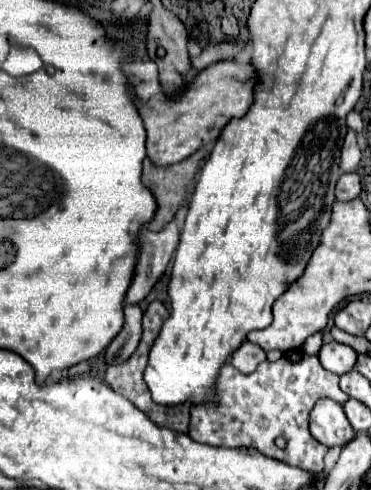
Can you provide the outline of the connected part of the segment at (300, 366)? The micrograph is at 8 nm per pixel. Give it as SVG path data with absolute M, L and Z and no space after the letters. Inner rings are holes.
M302 354L300 360L292 362L286 356L276 362L262 362L258 370L252 374L238 372L232 364L226 364L218 378L218 404L194 406L190 410L190 432L188 436L200 444L210 446L226 446L226 448L256 448L268 458L278 462L322 472L324 470L324 454L326 446L320 446L308 430L308 416L314 404L320 398L330 398L338 404L348 400L338 388L336 374L324 370L320 366L318 356ZM282 436L286 440L284 448L278 448L274 440Z

